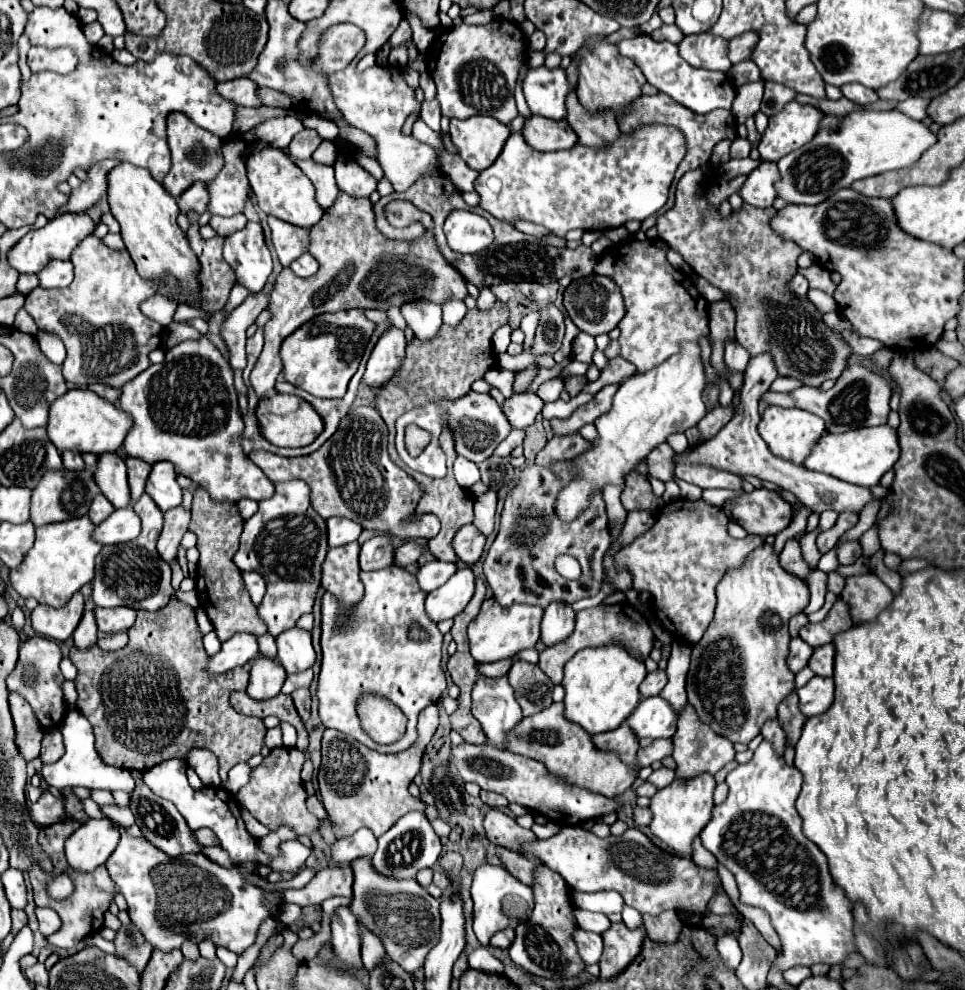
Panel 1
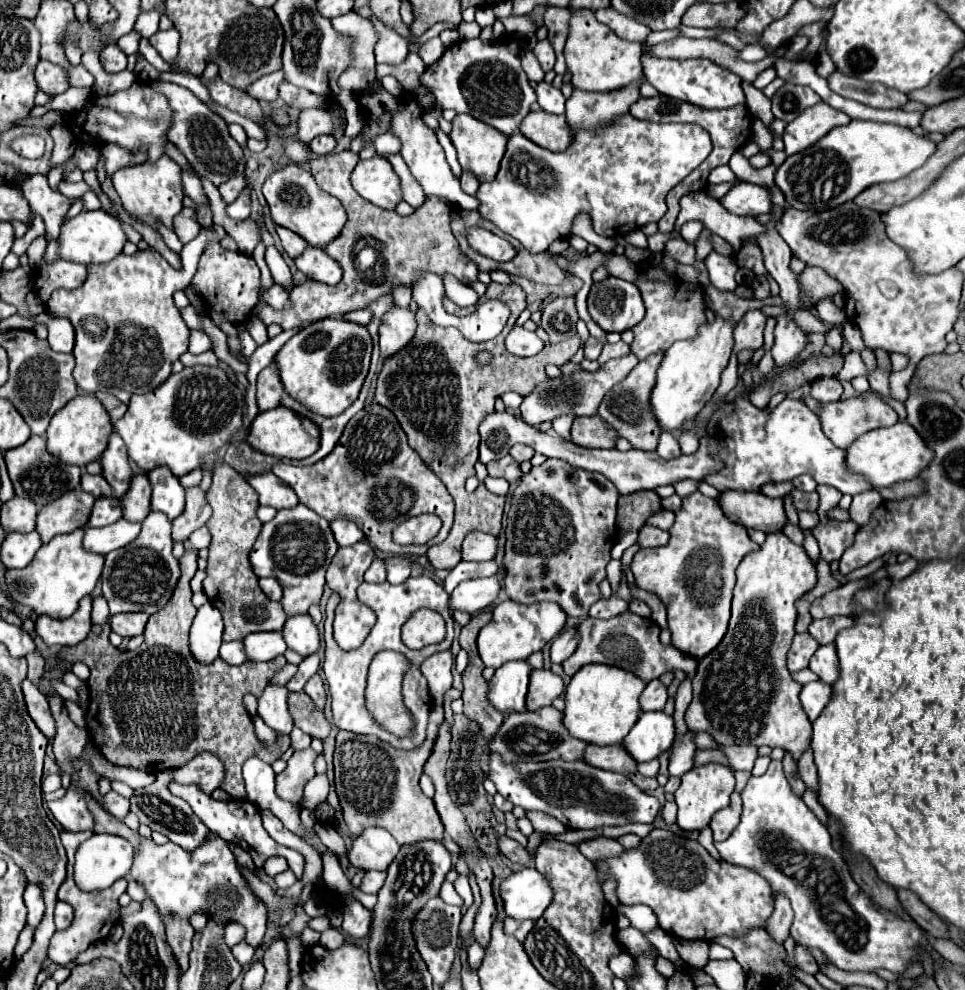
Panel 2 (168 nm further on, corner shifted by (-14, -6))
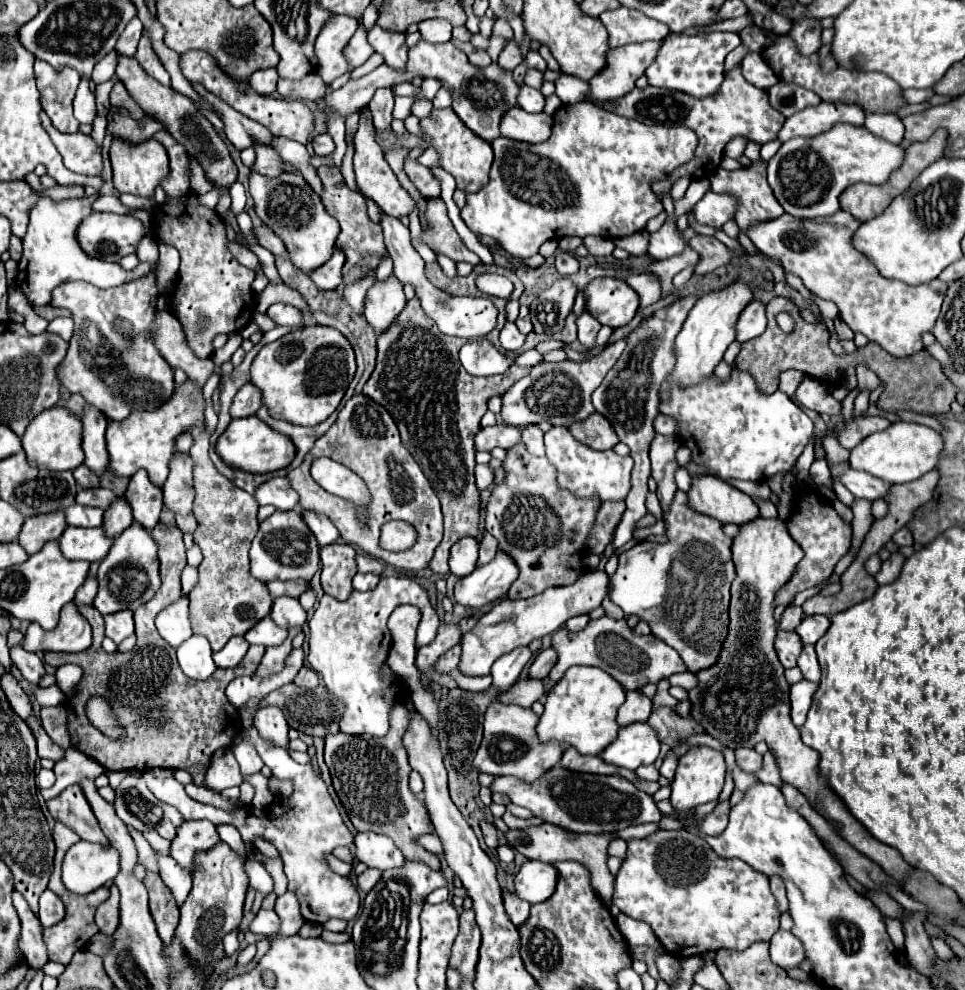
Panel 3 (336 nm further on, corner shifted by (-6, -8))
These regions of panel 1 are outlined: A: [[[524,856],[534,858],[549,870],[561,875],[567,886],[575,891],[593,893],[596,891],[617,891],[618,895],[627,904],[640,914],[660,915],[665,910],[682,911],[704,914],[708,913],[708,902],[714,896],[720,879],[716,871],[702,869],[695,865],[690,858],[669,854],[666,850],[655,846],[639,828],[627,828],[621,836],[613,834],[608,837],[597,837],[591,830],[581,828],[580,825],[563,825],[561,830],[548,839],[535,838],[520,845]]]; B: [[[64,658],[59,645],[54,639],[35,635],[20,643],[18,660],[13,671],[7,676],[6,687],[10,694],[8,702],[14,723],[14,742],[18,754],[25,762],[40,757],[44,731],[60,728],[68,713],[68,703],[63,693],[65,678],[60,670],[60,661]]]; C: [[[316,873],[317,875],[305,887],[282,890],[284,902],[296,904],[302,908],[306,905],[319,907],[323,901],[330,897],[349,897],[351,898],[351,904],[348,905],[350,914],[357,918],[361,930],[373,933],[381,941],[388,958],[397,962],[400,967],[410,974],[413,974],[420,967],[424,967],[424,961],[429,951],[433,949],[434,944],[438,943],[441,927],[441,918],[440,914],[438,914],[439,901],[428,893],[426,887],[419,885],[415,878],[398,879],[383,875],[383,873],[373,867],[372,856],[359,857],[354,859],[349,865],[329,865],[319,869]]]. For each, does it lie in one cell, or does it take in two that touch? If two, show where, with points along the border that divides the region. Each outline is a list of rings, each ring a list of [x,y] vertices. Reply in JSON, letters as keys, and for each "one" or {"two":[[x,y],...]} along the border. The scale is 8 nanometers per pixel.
{"A":"one","B":{"two":[[10,692],[16,692],[30,706],[37,724],[44,730]]},"C":{"two":[[349,864],[353,875],[351,898]]}}

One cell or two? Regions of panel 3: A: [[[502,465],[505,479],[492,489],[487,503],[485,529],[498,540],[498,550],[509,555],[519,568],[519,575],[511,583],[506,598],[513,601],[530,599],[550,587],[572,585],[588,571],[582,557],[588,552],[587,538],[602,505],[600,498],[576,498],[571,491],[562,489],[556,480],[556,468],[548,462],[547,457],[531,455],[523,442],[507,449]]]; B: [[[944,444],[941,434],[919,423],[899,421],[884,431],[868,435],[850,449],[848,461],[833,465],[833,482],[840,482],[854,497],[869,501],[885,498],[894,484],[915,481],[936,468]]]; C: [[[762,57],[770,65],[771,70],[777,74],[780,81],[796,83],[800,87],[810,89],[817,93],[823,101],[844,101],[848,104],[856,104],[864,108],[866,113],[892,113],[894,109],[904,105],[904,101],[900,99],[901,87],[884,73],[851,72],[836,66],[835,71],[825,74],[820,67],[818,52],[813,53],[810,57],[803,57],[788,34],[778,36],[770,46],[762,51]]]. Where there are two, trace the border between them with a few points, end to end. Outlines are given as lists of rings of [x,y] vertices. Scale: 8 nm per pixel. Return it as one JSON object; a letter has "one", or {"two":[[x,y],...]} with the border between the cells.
{"A":"one","B":{"two":[[848,461],[854,468],[865,470],[892,485]]},"C":"one"}

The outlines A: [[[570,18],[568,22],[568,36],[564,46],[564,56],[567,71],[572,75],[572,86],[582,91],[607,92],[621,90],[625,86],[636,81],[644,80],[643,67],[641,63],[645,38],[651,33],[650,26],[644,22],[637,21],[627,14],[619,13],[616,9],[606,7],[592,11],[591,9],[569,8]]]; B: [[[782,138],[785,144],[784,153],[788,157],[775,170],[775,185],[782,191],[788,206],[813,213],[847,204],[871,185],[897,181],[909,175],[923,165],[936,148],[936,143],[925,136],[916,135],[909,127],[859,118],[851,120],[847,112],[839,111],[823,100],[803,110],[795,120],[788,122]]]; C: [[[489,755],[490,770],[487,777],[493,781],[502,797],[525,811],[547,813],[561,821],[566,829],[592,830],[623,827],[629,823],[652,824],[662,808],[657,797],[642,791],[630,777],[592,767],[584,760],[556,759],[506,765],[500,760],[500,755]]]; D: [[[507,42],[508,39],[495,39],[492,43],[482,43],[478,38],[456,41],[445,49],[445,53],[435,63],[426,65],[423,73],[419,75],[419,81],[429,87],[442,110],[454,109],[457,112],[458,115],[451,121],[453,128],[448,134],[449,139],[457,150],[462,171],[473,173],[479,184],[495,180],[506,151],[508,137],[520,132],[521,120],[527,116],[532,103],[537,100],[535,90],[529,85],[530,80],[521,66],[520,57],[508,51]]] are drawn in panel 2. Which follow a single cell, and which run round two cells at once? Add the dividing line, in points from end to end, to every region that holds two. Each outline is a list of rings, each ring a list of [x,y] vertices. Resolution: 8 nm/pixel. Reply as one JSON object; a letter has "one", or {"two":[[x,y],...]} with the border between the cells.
{"A":{"two":[[594,12],[595,17],[600,22],[606,24],[622,38],[643,44]]},"B":{"two":[[851,120],[846,124],[834,126],[806,148],[788,156]]},"C":"one","D":{"two":[[458,114],[470,114],[496,128],[507,137]]}}

